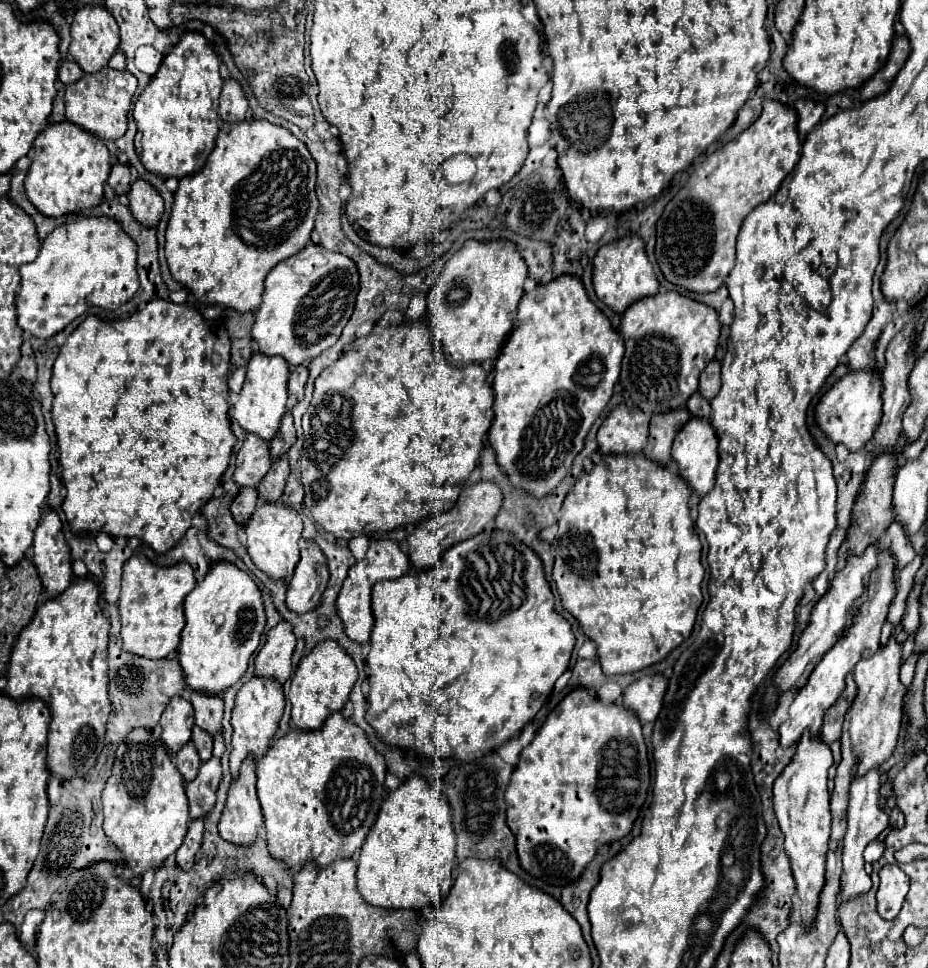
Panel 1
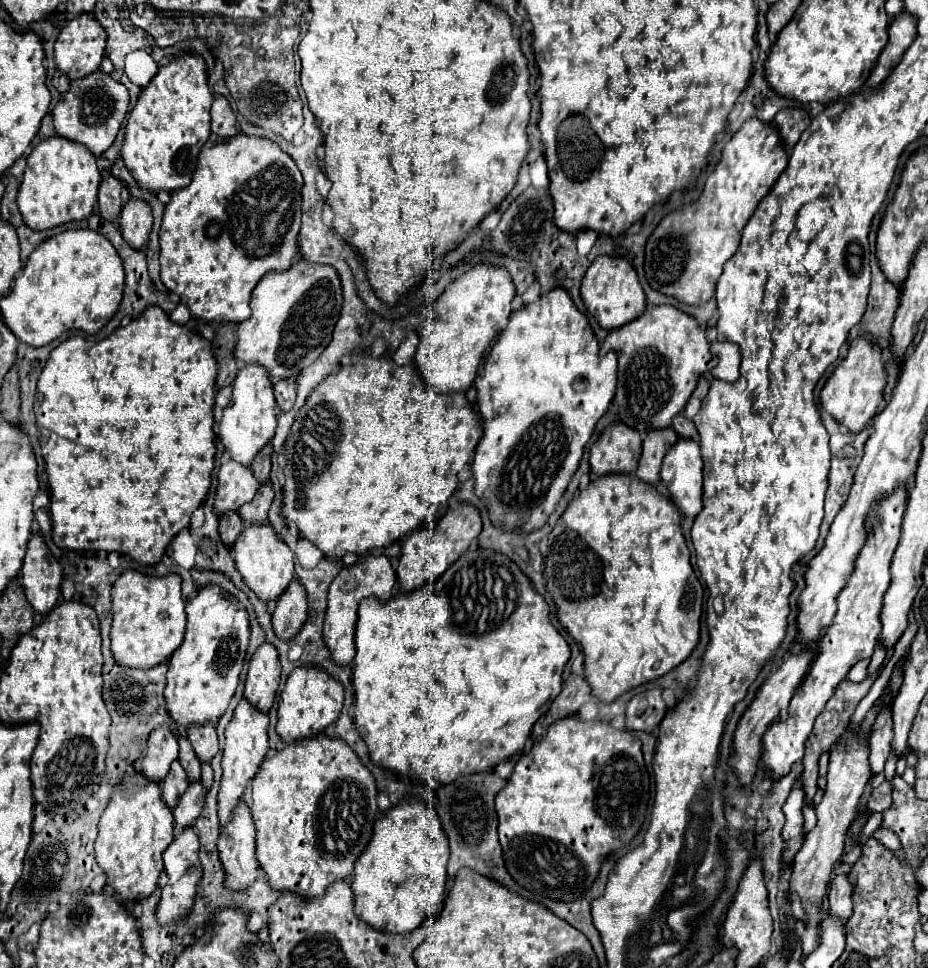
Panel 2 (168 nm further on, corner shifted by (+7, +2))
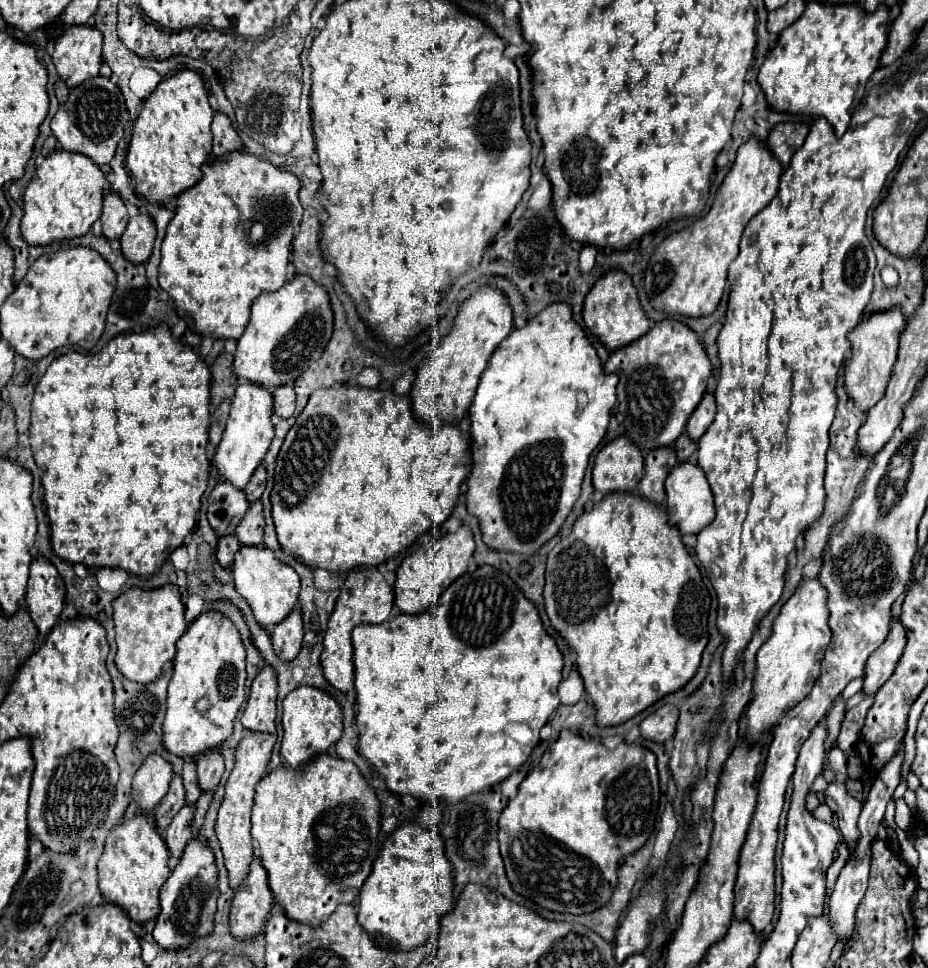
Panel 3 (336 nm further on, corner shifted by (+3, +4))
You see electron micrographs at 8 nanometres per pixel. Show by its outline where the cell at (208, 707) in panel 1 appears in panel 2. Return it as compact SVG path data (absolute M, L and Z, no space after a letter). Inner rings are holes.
M203 725L203 729L191 729L187 739L193 745L193 751L201 763L209 763L219 751L219 741L215 733L215 725Z

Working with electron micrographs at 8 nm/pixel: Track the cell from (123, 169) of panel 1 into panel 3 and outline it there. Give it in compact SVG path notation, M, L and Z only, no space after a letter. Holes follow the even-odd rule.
M107 191L103 197L103 215L101 215L103 235L107 239L119 239L127 227L127 221L129 221L129 213L119 193Z

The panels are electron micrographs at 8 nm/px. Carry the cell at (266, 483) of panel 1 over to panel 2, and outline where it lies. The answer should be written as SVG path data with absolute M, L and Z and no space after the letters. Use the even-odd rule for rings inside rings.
M271 483L261 485L257 489L257 495L253 497L253 501L239 509L239 517L243 519L245 525L267 523L267 511L271 507L271 501L273 501L273 487L271 487Z

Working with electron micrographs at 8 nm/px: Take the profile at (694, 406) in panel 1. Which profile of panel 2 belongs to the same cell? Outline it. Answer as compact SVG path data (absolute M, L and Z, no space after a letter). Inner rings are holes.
M679 413L679 417L675 417L673 429L677 431L679 439L693 439L693 441L697 441L697 429L695 429L695 423L689 421L683 413Z

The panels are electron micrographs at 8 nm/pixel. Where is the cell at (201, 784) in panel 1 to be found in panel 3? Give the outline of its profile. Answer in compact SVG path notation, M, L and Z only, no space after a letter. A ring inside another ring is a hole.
M185 805L165 831L165 843L173 861L179 859L187 841L193 839L193 815L195 815L195 805Z

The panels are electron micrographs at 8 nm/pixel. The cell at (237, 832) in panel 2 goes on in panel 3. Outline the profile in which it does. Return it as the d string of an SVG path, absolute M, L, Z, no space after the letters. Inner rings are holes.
M255 857L251 871L247 873L245 885L233 889L231 899L231 933L239 939L255 935L263 929L273 903L271 889L267 887L267 871Z

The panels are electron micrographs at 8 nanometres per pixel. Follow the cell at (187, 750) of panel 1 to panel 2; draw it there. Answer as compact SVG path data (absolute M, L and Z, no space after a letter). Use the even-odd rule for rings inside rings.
M173 761L171 765L171 773L167 775L167 779L161 783L161 791L163 791L163 801L169 809L175 809L179 803L179 797L185 793L185 789L189 787L187 783L187 775L183 773L183 767L179 765L179 761Z

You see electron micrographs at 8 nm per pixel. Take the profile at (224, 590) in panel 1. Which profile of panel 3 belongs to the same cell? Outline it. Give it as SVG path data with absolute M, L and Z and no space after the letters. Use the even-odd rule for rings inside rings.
M217 611L201 613L185 631L185 635L177 641L173 677L167 689L167 715L163 721L163 743L165 747L181 757L193 757L219 747L233 733L233 721L239 713L239 707L245 699L245 645L241 641L241 633L233 625L233 621Z

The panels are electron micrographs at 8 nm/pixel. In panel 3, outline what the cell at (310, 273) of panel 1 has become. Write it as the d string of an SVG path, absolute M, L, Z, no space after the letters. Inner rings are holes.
M295 275L279 291L271 291L271 293L263 291L253 301L249 325L247 325L245 333L239 337L233 371L237 377L249 379L253 383L263 383L263 387L287 385L289 381L295 381L305 367L309 367L323 355L331 335L333 335L333 309L331 309L327 289L319 283L315 283L307 275Z

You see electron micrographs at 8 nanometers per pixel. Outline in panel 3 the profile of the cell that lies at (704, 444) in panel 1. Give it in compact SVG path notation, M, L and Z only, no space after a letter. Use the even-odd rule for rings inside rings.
M677 463L671 469L669 477L665 479L665 491L667 491L669 523L677 525L681 533L699 533L705 525L709 525L715 519L713 495L705 471L697 463Z

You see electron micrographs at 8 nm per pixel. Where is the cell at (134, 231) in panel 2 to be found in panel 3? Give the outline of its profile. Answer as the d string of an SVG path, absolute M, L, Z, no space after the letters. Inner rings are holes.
M139 213L129 219L125 233L121 235L121 251L131 263L145 263L151 255L155 241L155 223L147 213Z

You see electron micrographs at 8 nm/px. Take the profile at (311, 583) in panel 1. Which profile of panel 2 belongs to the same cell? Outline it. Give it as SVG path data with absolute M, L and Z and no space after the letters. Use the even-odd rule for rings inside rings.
M293 581L287 587L287 593L277 601L277 609L273 613L273 631L281 641L289 641L299 633L307 619L307 593L303 593L303 585Z

